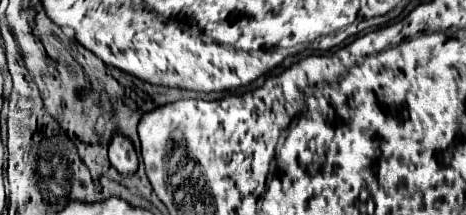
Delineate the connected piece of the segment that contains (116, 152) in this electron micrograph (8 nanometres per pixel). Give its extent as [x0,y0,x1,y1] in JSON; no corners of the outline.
[109,134,139,174]

